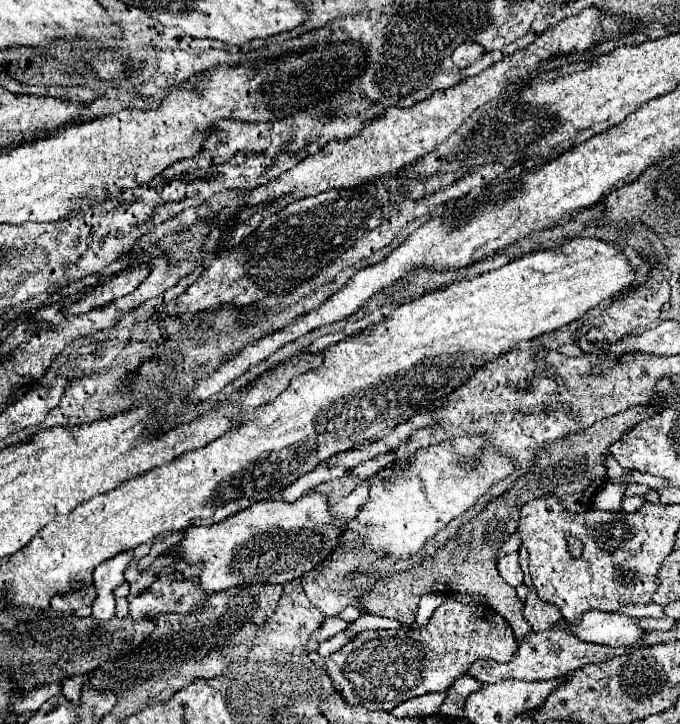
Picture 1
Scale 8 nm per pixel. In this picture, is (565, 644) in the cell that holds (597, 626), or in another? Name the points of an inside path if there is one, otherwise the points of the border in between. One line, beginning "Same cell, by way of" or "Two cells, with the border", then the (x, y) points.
Two cells, with the border (572, 633), (575, 634), (575, 637), (578, 637), (583, 641), (588, 641), (589, 643), (608, 645), (611, 647), (632, 648)

